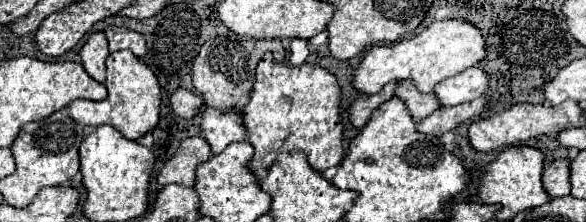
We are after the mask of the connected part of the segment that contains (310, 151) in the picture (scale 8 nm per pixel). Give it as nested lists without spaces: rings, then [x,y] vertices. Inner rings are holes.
[[[269,53],[257,65],[255,83],[251,87],[249,103],[241,111],[243,125],[249,133],[249,143],[255,153],[247,163],[253,175],[261,177],[271,167],[273,159],[281,151],[299,149],[307,155],[309,165],[323,173],[329,167],[335,167],[343,159],[343,125],[339,121],[339,83],[335,75],[325,71],[319,65],[303,63],[291,67],[287,63],[275,63]]]

